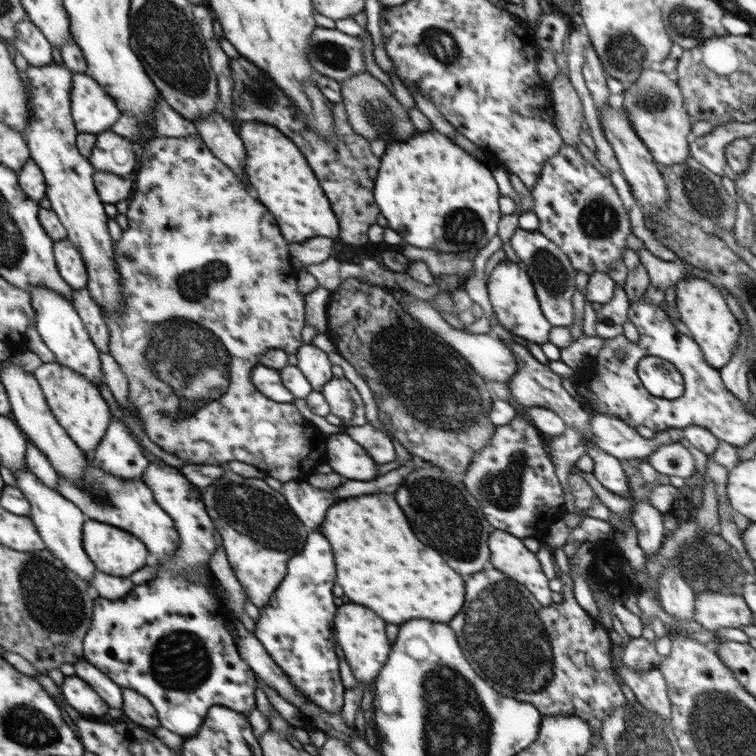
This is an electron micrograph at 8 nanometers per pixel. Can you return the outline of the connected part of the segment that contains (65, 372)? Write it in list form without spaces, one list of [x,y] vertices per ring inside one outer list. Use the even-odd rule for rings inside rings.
[[[57,362],[43,363],[33,371],[56,420],[83,453],[93,453],[106,435],[111,421],[110,407],[100,395],[99,387],[77,372]]]

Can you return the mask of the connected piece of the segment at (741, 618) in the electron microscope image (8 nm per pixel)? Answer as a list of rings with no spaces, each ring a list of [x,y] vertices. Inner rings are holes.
[[[702,591],[695,595],[693,620],[711,631],[720,628],[742,628],[752,626],[753,612],[740,595]]]

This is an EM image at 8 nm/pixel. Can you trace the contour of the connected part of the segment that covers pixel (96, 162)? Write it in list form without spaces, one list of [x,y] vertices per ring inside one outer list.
[[[110,129],[105,130],[97,135],[89,161],[95,171],[126,177],[139,165],[133,146],[132,140],[118,136]]]

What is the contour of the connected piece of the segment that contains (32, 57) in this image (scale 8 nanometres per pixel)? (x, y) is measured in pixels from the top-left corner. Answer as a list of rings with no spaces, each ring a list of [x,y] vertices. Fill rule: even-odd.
[[[28,18],[16,24],[16,36],[11,38],[11,46],[13,51],[20,52],[28,64],[35,68],[54,62],[50,41],[44,38],[42,32]]]

